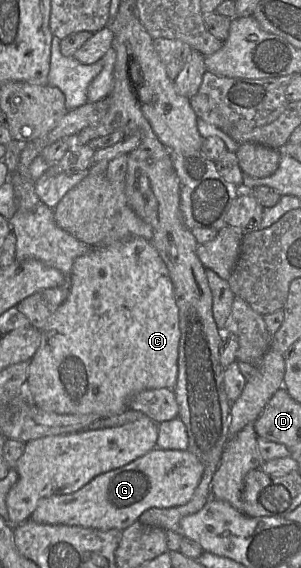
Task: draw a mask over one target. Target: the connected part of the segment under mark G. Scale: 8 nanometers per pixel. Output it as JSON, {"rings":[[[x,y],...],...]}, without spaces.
{"rings":[[[155,447],[136,460],[93,478],[70,494],[52,495],[39,500],[30,519],[49,525],[68,525],[101,531],[124,530],[150,508],[170,508],[188,503],[204,472],[202,462],[188,450]]]}

